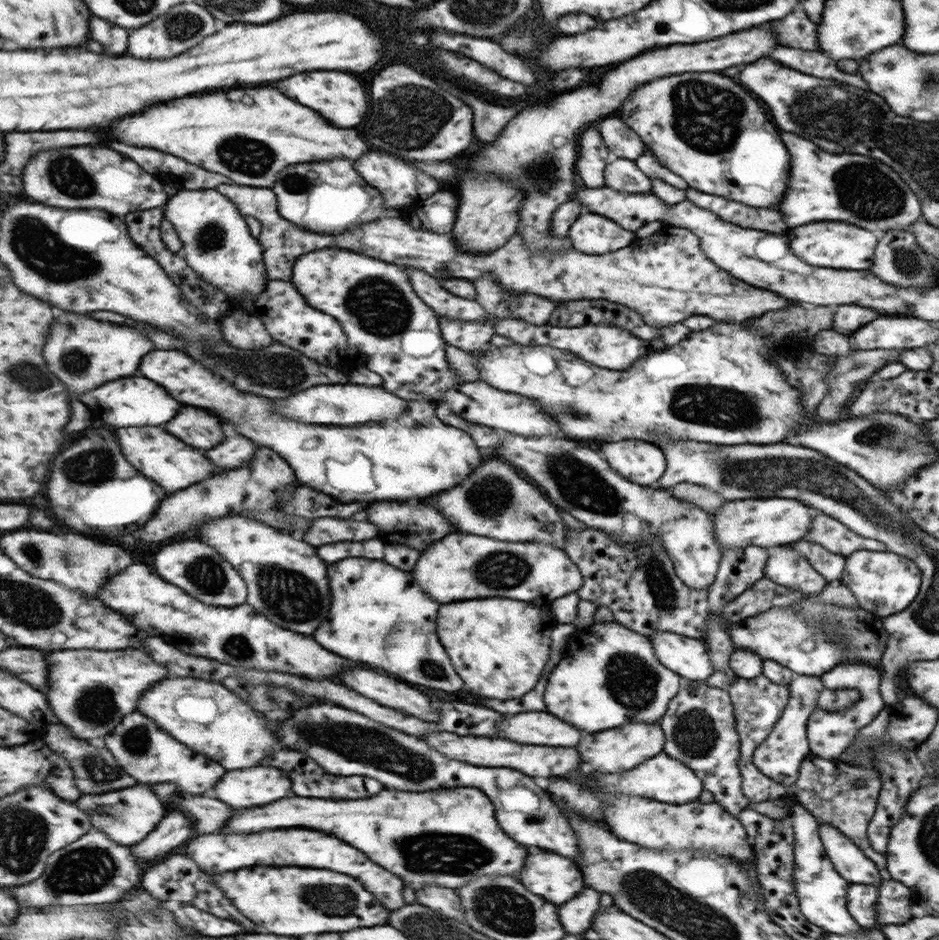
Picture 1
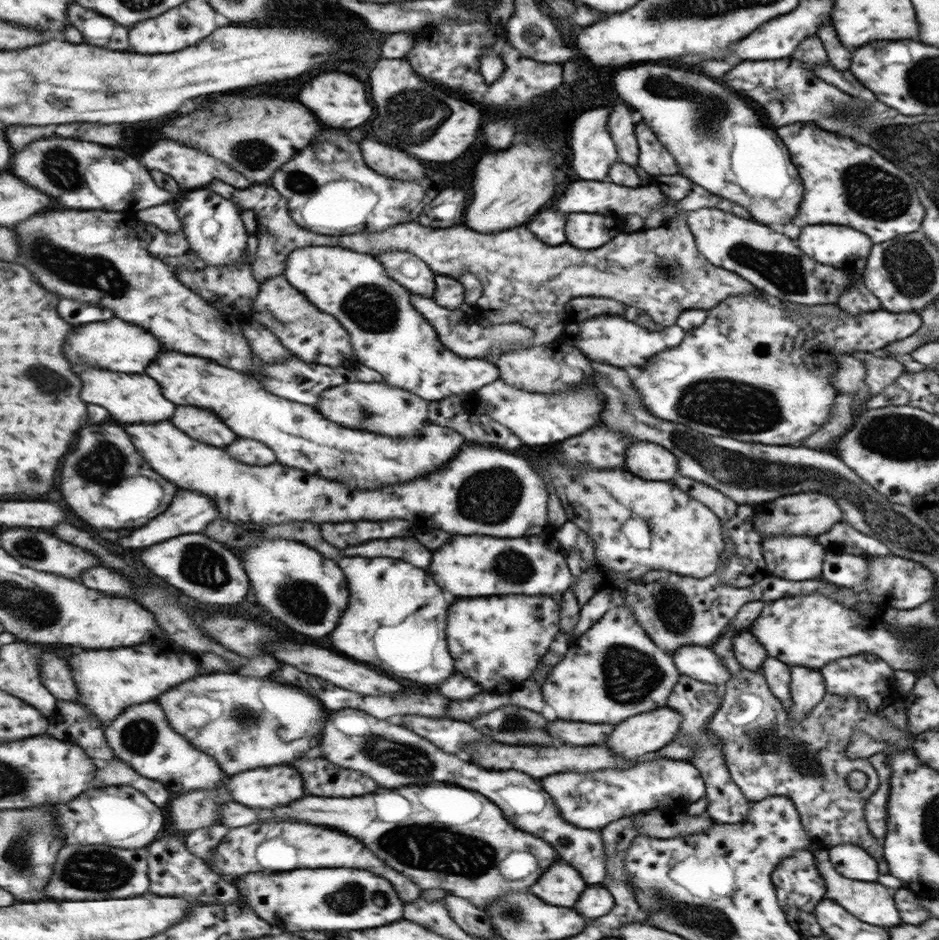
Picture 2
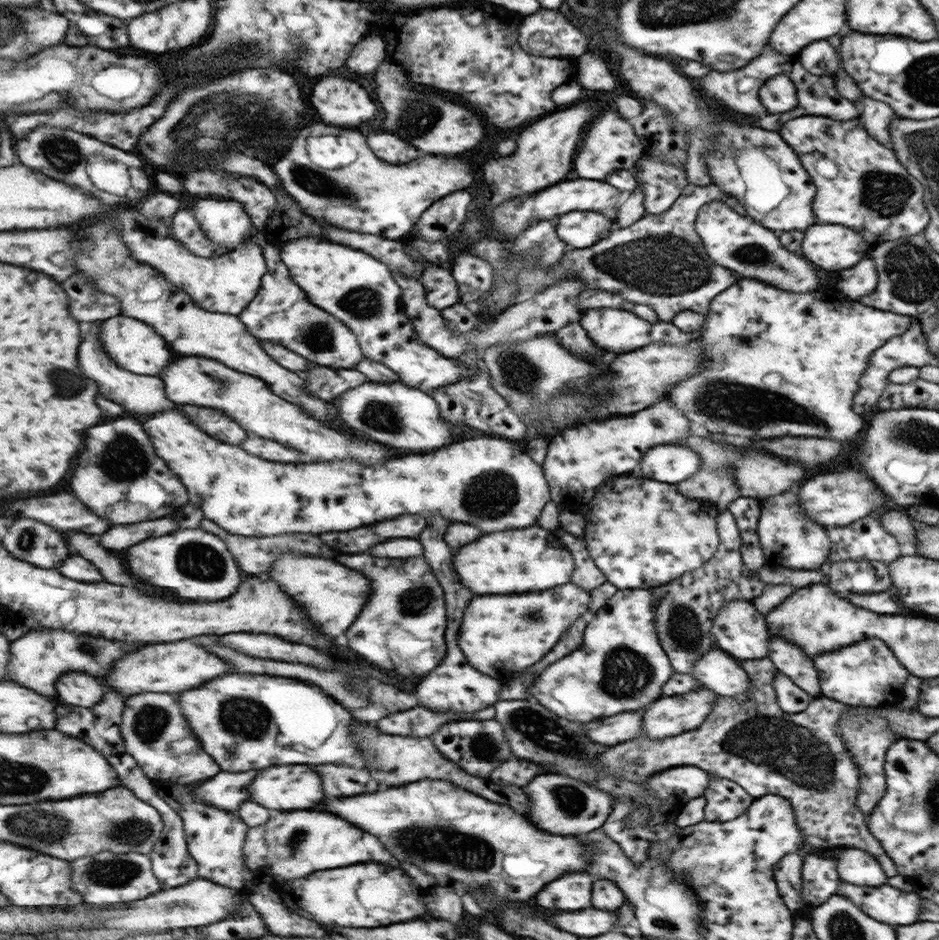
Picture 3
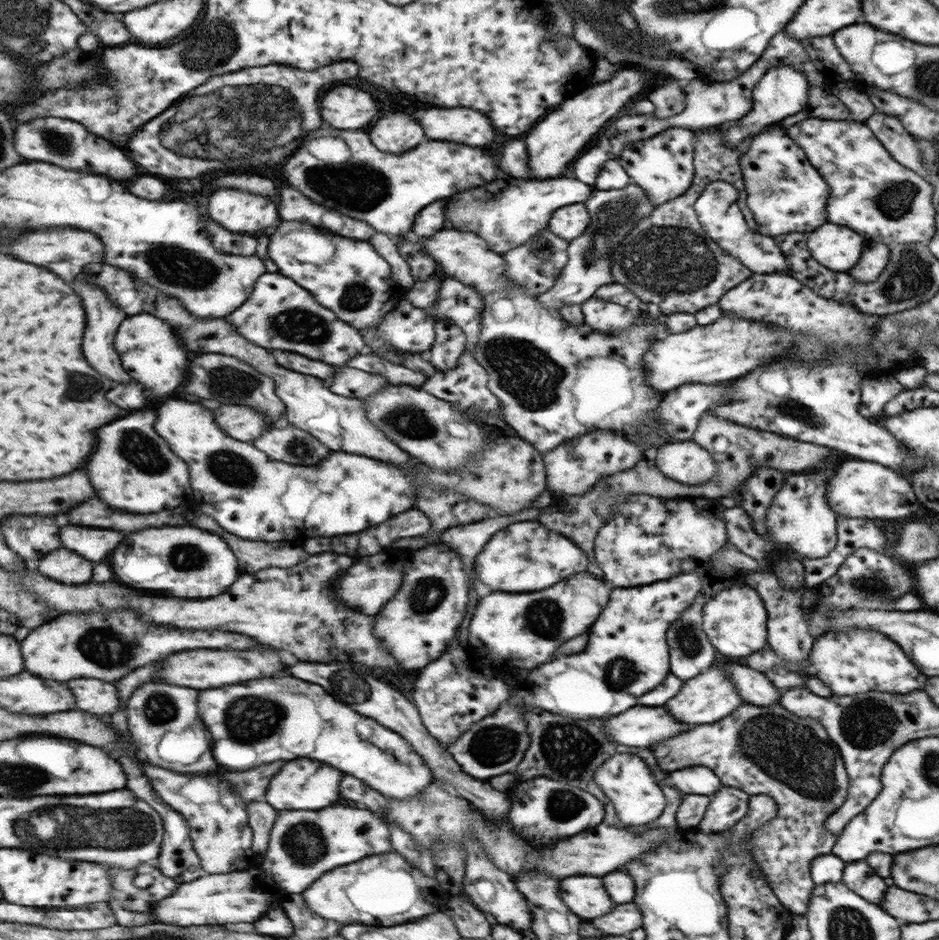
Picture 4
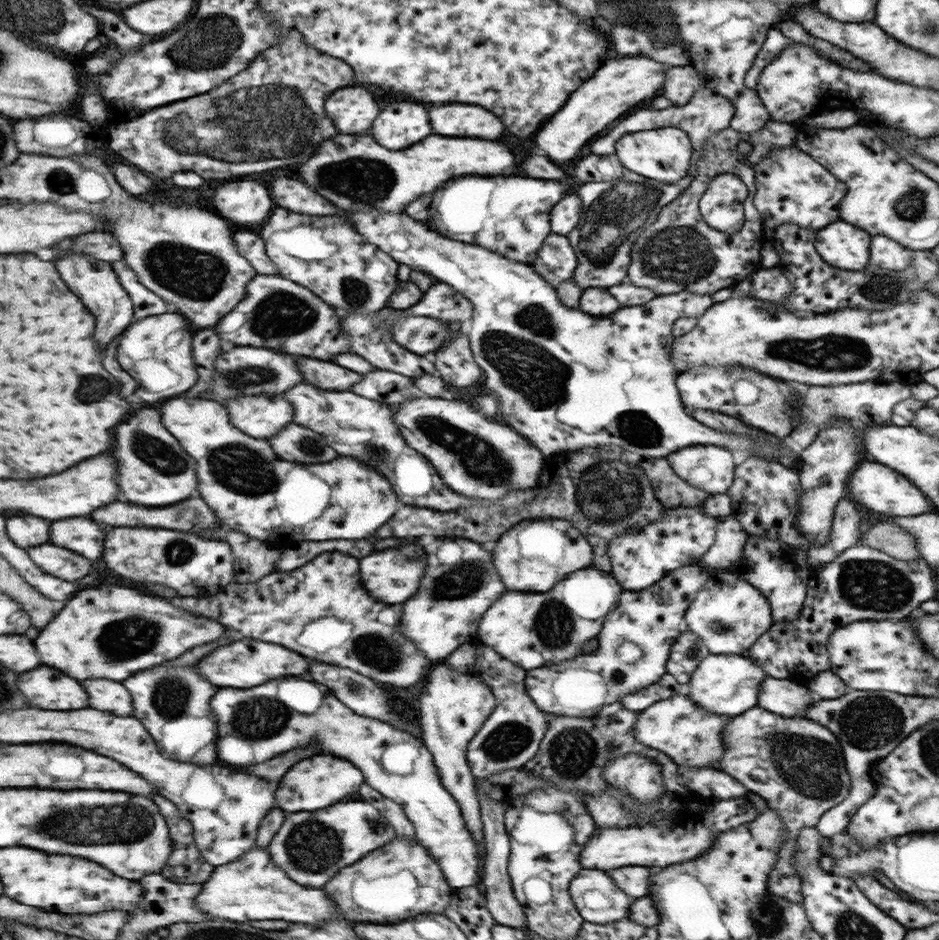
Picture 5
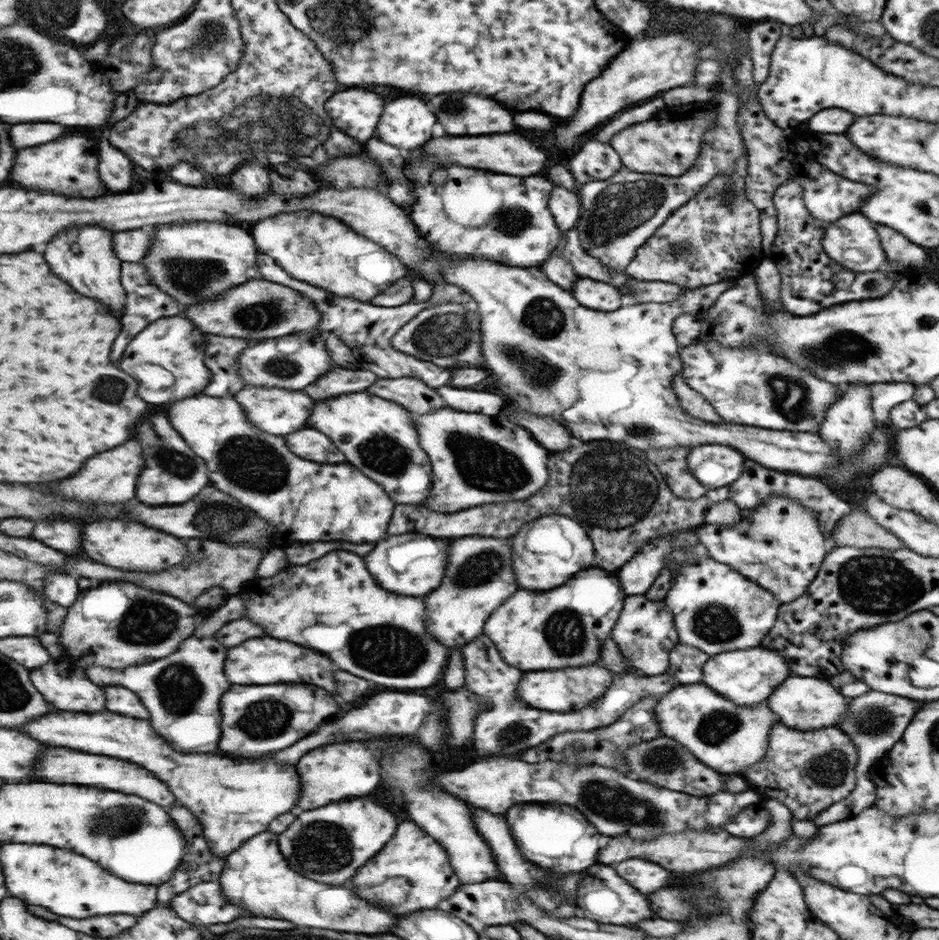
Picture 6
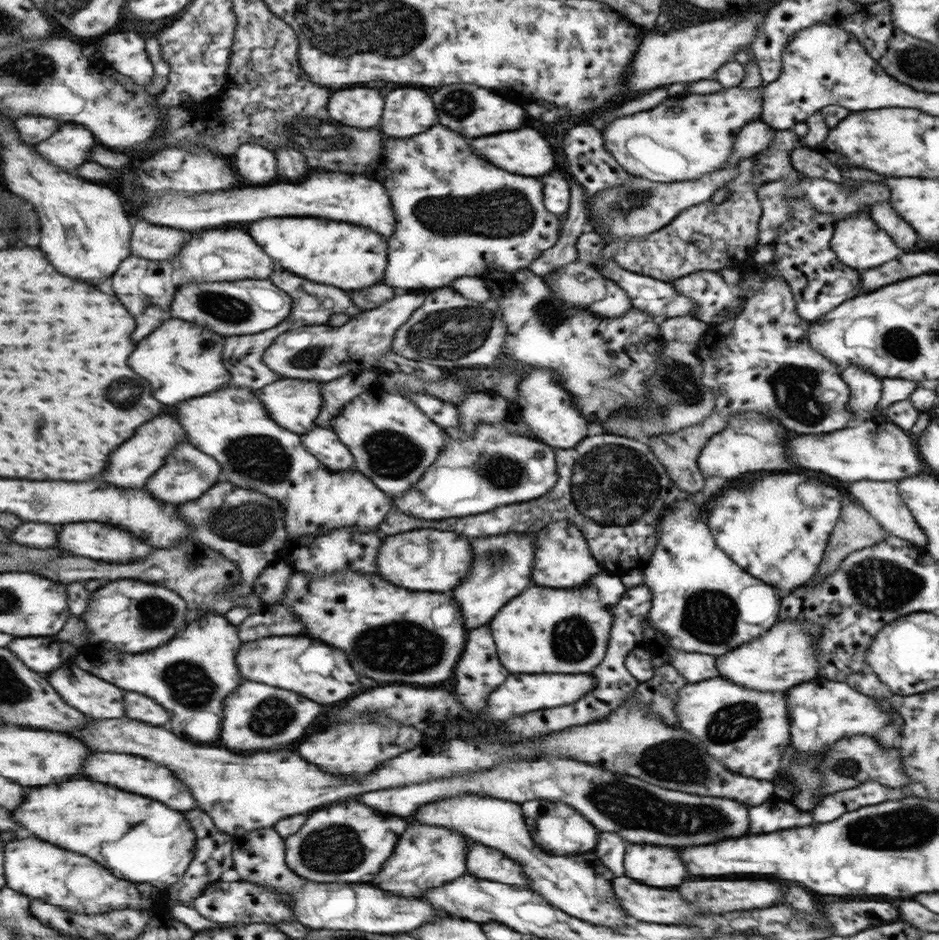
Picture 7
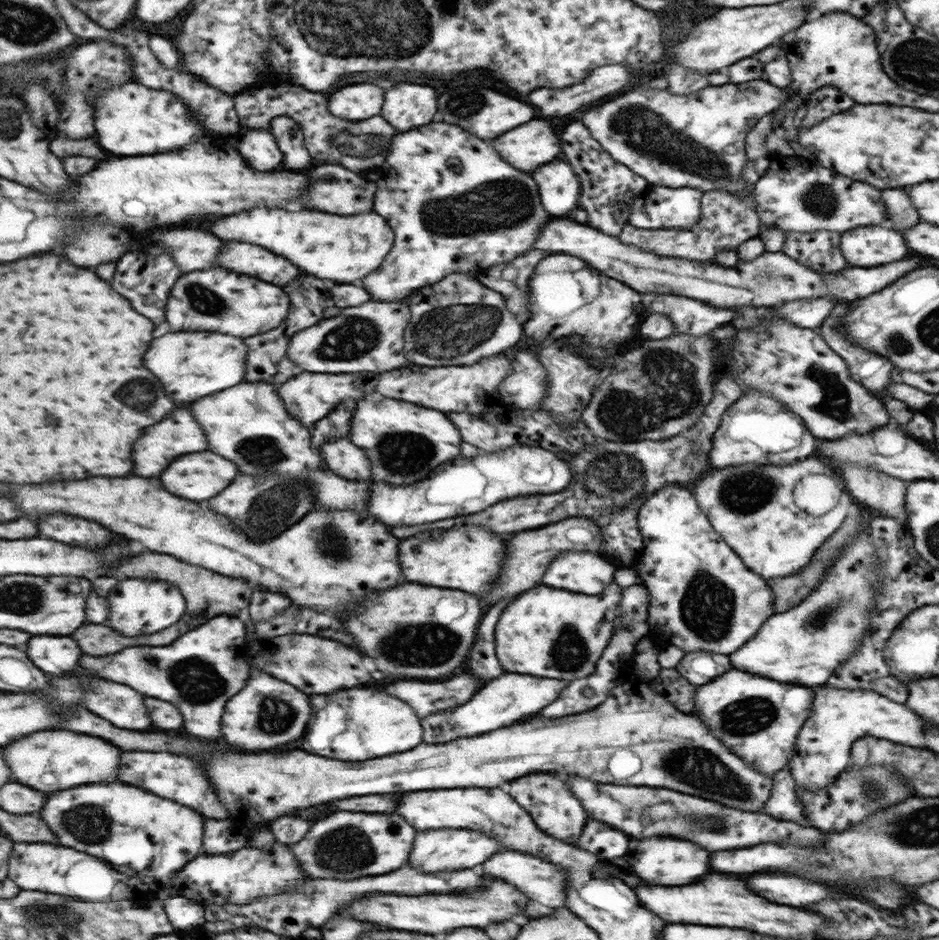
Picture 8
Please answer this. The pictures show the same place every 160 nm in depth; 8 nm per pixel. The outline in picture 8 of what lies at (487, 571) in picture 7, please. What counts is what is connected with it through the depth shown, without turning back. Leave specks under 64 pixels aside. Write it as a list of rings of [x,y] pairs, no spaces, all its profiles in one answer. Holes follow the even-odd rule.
[[[569,517],[537,528],[537,530],[525,530],[521,534],[515,534],[511,540],[507,540],[507,556],[505,556],[505,566],[503,572],[499,576],[499,582],[495,584],[495,588],[489,592],[489,596],[481,596],[485,606],[493,606],[509,596],[515,596],[523,590],[529,590],[533,586],[539,584],[539,578],[543,574],[543,570],[547,568],[547,564],[555,558],[555,554],[563,552],[563,550],[585,550],[585,552],[597,552],[596,555],[603,556],[603,537],[601,531],[596,524],[591,522],[590,518]]]

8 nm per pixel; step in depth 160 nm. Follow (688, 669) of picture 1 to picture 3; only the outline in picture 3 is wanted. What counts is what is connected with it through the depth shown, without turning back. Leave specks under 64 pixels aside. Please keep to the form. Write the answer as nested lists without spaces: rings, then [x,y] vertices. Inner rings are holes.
[[[709,649],[693,666],[693,678],[711,692],[722,696],[747,694],[750,678],[737,661],[721,649]]]

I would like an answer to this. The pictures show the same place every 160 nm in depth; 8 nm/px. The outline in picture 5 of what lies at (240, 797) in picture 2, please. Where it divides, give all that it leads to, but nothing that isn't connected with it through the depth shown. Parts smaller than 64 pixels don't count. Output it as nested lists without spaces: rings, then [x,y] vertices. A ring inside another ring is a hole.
[[[315,756],[295,764],[287,772],[287,776],[281,780],[281,786],[277,790],[277,804],[287,812],[317,811],[333,806],[345,800],[347,796],[353,796],[363,784],[365,784],[363,772],[359,772],[359,768],[353,766],[349,760],[335,758],[335,756]]]

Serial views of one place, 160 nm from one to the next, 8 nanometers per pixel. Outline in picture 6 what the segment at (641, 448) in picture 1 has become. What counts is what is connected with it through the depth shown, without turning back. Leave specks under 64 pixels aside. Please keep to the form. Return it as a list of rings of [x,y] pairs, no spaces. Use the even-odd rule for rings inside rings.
[[[705,444],[689,449],[686,465],[693,480],[706,489],[716,489],[742,474],[745,456],[727,444]]]

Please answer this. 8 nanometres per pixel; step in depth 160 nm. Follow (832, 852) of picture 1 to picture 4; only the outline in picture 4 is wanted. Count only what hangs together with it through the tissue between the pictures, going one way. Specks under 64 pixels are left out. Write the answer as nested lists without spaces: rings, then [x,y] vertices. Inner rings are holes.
[[[865,860],[845,863],[840,880],[857,896],[877,906],[886,891],[883,879],[873,872]]]

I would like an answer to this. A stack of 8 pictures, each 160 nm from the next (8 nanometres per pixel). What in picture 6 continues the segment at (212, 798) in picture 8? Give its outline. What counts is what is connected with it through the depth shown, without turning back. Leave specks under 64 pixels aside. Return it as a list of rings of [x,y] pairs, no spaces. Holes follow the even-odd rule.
[[[49,748],[43,752],[37,768],[35,778],[43,782],[55,782],[55,784],[83,784],[83,786],[95,786],[95,788],[107,788],[107,790],[119,790],[127,794],[143,796],[155,804],[163,804],[164,807],[179,805],[176,796],[167,784],[163,784],[153,772],[147,772],[145,768],[139,768],[137,764],[131,764],[127,760],[115,760],[111,756],[99,756],[99,754],[81,754],[71,748]]]

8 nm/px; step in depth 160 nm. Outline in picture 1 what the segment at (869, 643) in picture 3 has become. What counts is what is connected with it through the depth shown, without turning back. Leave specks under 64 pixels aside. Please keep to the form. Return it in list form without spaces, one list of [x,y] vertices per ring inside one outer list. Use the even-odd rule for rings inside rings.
[[[843,661],[820,677],[824,688],[836,691],[855,690],[858,692],[859,698],[848,707],[832,713],[821,714],[817,706],[813,708],[812,714],[807,717],[805,724],[805,738],[809,754],[814,754],[823,760],[838,760],[838,756],[850,746],[850,742],[858,730],[868,726],[883,709],[884,700],[879,692],[879,670],[875,670],[877,667],[877,665],[872,666],[872,664],[864,662]]]

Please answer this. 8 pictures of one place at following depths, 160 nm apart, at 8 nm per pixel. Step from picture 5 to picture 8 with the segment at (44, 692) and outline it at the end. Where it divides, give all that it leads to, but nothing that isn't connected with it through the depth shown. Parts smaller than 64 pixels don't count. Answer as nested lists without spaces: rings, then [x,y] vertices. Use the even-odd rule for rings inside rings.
[[[97,680],[85,686],[87,688],[87,696],[85,696],[85,704],[89,706],[91,712],[99,714],[101,718],[113,722],[119,728],[127,728],[127,730],[147,730],[151,728],[153,720],[145,708],[145,696],[139,694],[137,690],[125,686],[125,684],[115,684],[115,682],[107,682],[107,680]]]

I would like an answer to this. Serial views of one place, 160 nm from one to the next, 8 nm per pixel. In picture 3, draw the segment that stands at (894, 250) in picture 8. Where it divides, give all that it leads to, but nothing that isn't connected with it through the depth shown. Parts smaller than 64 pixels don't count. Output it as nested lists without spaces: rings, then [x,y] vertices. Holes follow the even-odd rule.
[[[813,224],[805,230],[801,250],[823,270],[843,270],[869,254],[871,246],[865,242],[863,236],[839,224]]]

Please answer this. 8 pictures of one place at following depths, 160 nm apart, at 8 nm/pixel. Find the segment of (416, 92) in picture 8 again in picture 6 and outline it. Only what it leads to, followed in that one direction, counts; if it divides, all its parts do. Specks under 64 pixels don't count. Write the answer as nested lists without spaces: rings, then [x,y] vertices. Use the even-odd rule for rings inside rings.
[[[397,98],[387,104],[387,112],[383,114],[383,120],[379,122],[379,139],[397,148],[419,148],[427,140],[431,140],[431,130],[437,124],[437,116],[431,114],[429,104],[425,104],[419,98]]]

